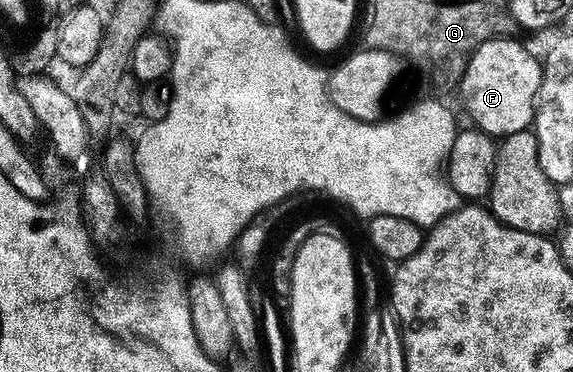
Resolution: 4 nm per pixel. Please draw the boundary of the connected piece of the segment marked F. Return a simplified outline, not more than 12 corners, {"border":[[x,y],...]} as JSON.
{"border":[[490,40],[459,82],[470,123],[492,138],[535,119],[540,57]]}

